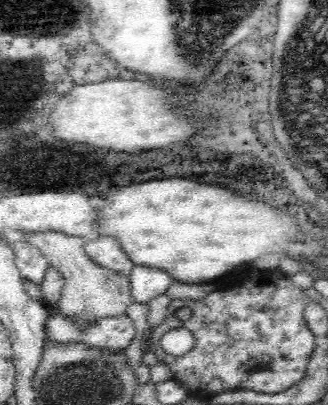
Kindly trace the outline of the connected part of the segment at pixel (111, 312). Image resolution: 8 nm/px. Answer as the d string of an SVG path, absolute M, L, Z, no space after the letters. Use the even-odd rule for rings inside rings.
M47 231L42 232L42 235L37 235L37 239L25 239L25 241L29 241L33 247L39 247L39 251L44 255L48 265L60 271L64 277L64 286L58 308L55 310L56 313L72 319L78 325L94 323L99 319L115 317L124 312L134 321L135 337L123 353L128 357L127 360L137 381L140 384L149 382L144 380L148 374L137 373L137 369L143 364L141 349L144 331L148 328L149 305L133 300L129 275L121 275L116 271L97 266L84 250L85 241L83 238Z

